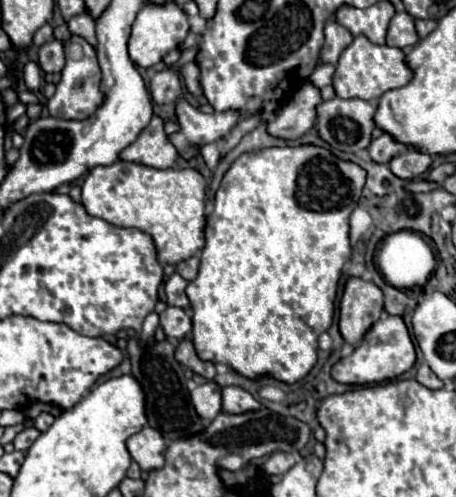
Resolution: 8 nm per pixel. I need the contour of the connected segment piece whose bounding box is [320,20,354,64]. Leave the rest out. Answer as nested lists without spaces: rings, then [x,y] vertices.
[[[330,20],[324,28],[326,34],[326,42],[322,46],[322,54],[320,54],[320,62],[328,62],[328,64],[336,64],[342,50],[352,42],[352,34],[348,32],[348,28],[340,26],[336,20]]]

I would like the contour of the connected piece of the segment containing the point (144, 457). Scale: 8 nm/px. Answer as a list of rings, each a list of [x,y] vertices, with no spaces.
[[[144,426],[140,432],[132,434],[126,440],[126,448],[142,470],[158,470],[164,466],[166,440],[150,426]]]

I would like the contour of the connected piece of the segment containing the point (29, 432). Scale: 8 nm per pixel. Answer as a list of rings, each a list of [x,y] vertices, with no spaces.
[[[32,426],[32,428],[22,430],[22,432],[14,438],[14,448],[16,448],[16,450],[26,452],[26,450],[36,442],[36,436],[40,436],[40,432],[38,432],[34,426]]]

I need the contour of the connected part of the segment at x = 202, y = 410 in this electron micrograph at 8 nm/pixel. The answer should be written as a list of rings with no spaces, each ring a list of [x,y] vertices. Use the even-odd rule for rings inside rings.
[[[214,382],[200,384],[190,392],[192,404],[202,420],[214,420],[216,414],[222,410],[220,406],[220,388]]]

